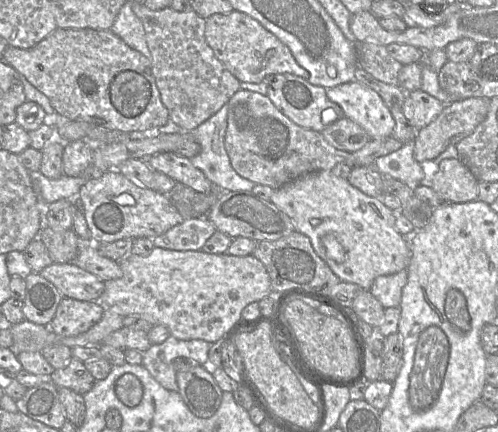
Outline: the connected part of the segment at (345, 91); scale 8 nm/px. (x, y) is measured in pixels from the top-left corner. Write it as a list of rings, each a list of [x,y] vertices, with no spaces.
[[[357,81],[326,90],[327,97],[343,109],[345,117],[357,123],[371,139],[392,136],[395,120],[383,99]]]

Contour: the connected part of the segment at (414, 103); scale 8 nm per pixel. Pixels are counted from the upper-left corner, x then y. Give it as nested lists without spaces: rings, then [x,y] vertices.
[[[419,89],[407,94],[402,112],[407,120],[420,130],[436,119],[444,106],[438,99]]]

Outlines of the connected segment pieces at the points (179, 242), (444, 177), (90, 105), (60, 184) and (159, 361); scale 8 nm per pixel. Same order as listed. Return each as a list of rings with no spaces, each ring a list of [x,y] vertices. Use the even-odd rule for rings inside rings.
[[[206,217],[185,219],[165,233],[152,239],[155,247],[176,250],[201,250],[205,242],[216,232],[214,224]]]
[[[451,158],[439,163],[432,189],[444,203],[465,203],[478,199],[478,183],[460,159]]]
[[[58,27],[31,48],[8,46],[3,52],[3,59],[43,93],[58,114],[69,120],[134,135],[159,132],[159,128],[169,121],[169,111],[162,103],[152,74],[151,60],[128,46],[111,30]]]
[[[30,172],[33,188],[46,204],[59,200],[73,200],[88,176],[70,177],[62,175],[58,179],[49,179],[41,172]]]
[[[170,335],[164,342],[151,345],[142,353],[142,365],[165,389],[178,391],[173,361],[178,357],[191,358],[199,365],[208,366],[209,343],[201,339],[179,340]]]

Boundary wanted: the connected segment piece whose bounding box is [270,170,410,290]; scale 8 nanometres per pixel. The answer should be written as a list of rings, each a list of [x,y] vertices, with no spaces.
[[[322,170],[303,175],[276,189],[270,201],[291,218],[296,231],[310,239],[316,254],[343,282],[369,290],[377,277],[395,274],[409,265],[410,250],[406,237],[395,229],[394,211],[386,207],[380,198],[364,194],[332,171]]]

